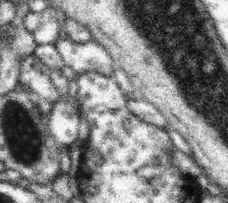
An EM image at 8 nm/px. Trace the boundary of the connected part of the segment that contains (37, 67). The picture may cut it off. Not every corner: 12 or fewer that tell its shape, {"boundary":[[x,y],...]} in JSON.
{"boundary":[[34,54],[19,60],[19,83],[49,105],[58,94],[50,68]]}

